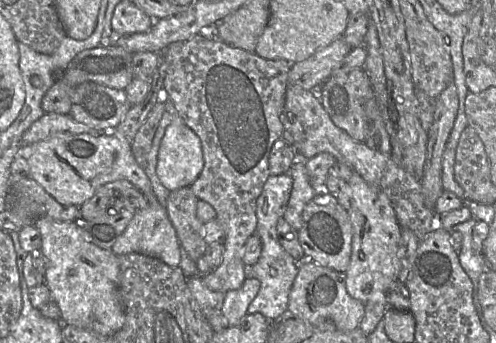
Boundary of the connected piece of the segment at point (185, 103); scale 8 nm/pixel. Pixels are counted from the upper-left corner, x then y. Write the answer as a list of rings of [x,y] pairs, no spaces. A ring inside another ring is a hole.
[[[200,33],[183,42],[175,42],[168,45],[161,53],[162,62],[164,64],[163,90],[165,98],[168,98],[179,116],[184,120],[185,124],[191,128],[200,138],[204,167],[198,178],[190,185],[191,190],[196,195],[198,200],[209,203],[216,211],[216,221],[222,226],[225,232],[225,241],[223,243],[224,253],[221,264],[207,275],[203,275],[204,284],[212,291],[226,293],[230,290],[239,289],[246,279],[248,267],[243,263],[244,245],[247,240],[256,233],[257,216],[256,203],[259,195],[262,192],[263,186],[270,176],[269,173],[269,154],[273,144],[282,137],[283,119],[285,113],[282,110],[285,106],[285,95],[287,87],[287,77],[291,64],[286,60],[268,60],[256,54],[256,52],[248,52],[227,45],[226,43],[211,37],[207,34]]]

